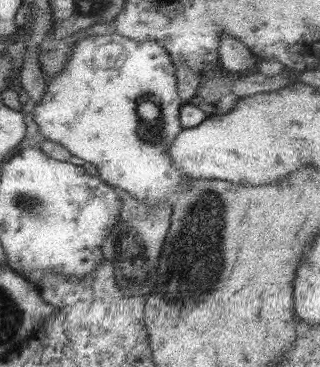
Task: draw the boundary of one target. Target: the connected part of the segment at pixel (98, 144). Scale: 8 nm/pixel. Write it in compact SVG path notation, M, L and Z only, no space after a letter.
M93 34L93 36L84 36L83 40L75 44L73 48L73 54L68 54L68 61L62 72L57 73L52 78L47 79L46 93L43 95L41 102L37 102L32 111L32 120L37 125L38 131L43 138L60 144L61 147L71 156L75 156L95 167L97 171L97 177L105 185L113 188L120 188L125 190L131 198L138 200L141 204L147 206L156 206L156 204L162 204L167 202L169 196L174 192L181 192L187 187L187 176L183 174L182 170L176 169L173 166L173 162L169 160L167 156L167 149L174 141L176 134L181 132L181 125L178 119L178 112L182 105L182 99L178 95L176 89L176 79L178 74L176 73L175 66L170 61L166 50L160 44L153 42L152 40L146 40L145 42L135 42L130 38L119 36L118 34Z

